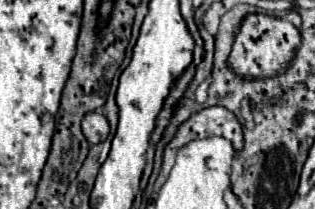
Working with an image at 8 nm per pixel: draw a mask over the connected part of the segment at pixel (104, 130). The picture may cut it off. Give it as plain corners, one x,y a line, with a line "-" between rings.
88,112
82,120
82,132
84,132
84,136
90,144
98,144
98,142
108,138
110,126
108,126
108,120
102,114

